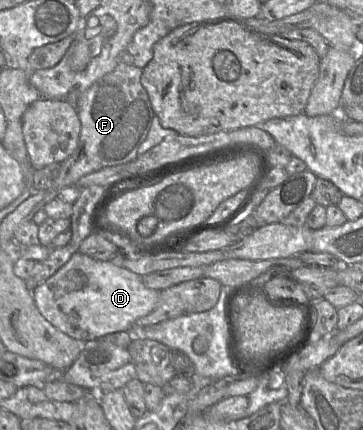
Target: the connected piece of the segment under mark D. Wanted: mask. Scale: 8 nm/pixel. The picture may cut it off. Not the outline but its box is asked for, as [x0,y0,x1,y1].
[32,251,160,342]

